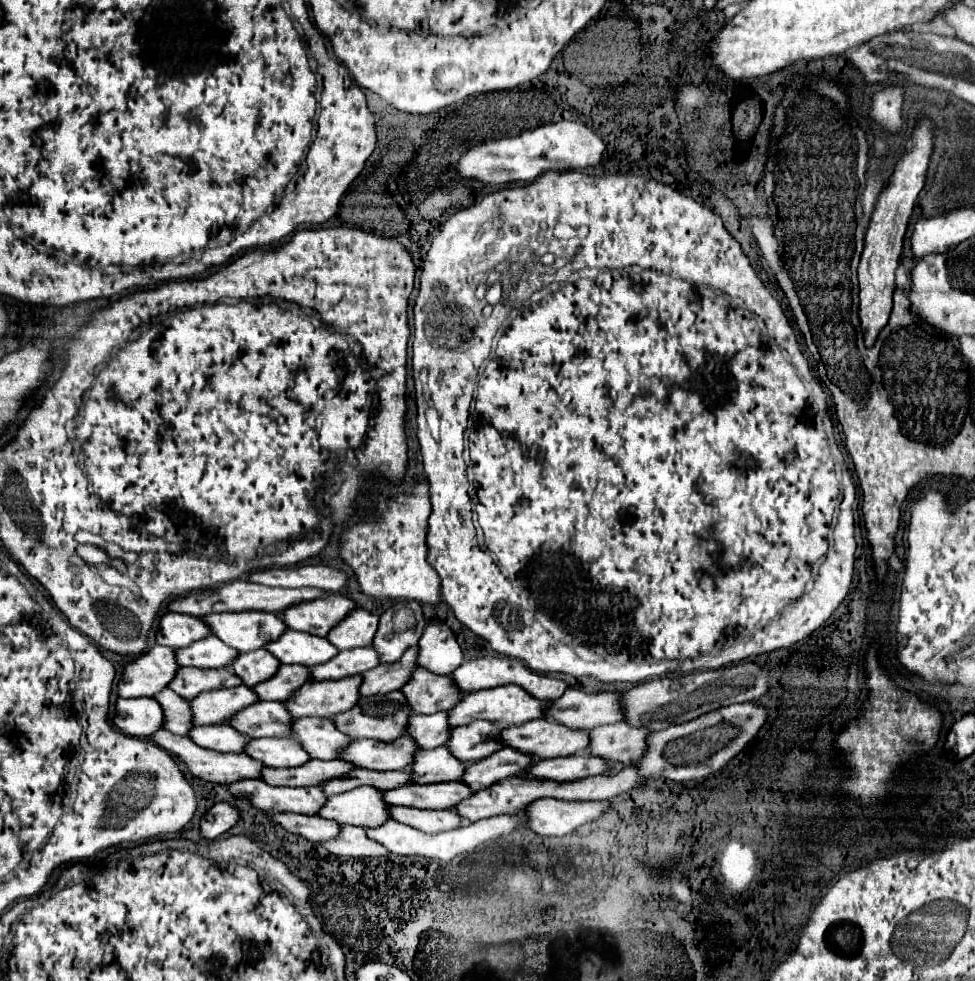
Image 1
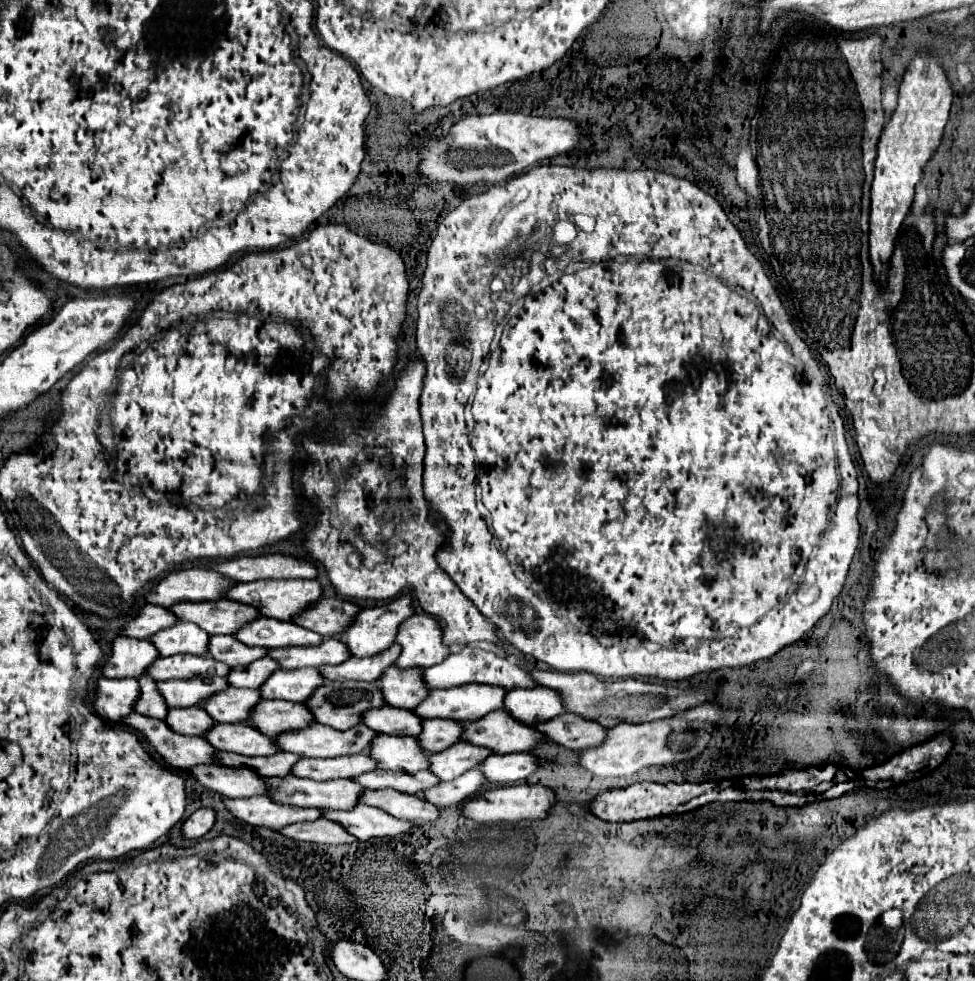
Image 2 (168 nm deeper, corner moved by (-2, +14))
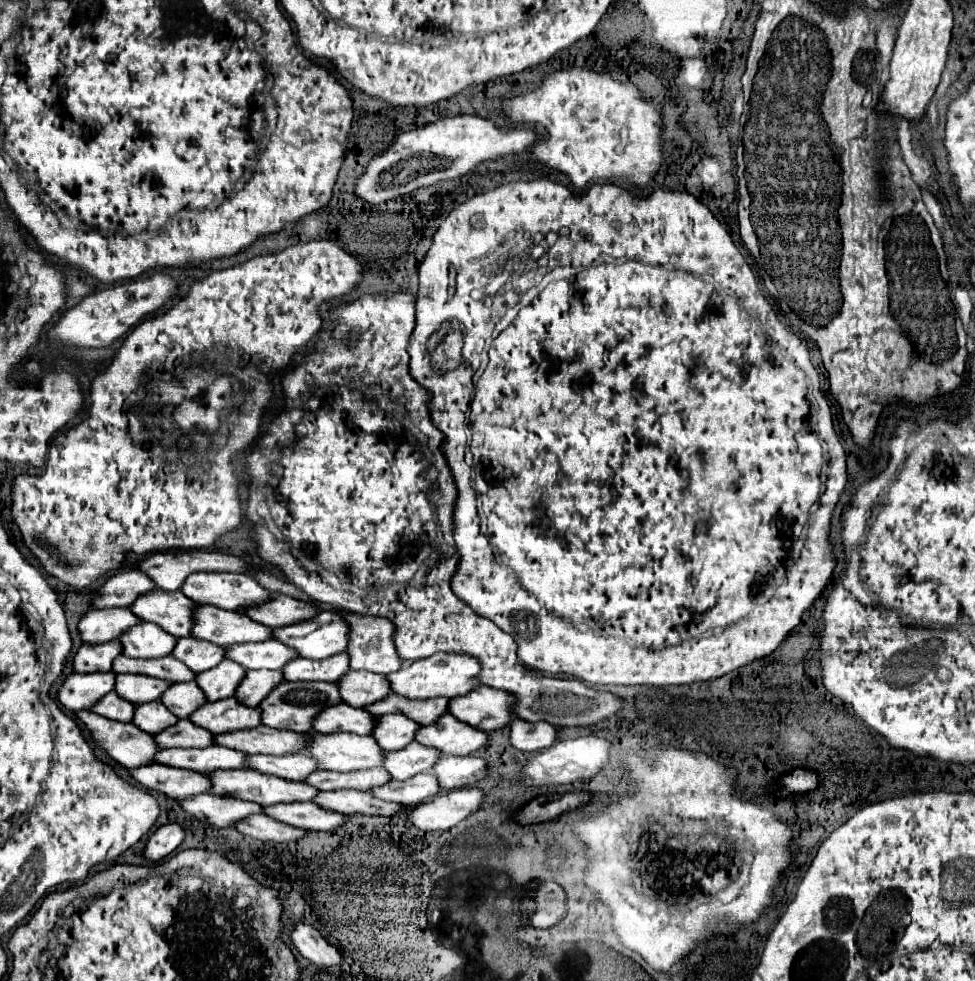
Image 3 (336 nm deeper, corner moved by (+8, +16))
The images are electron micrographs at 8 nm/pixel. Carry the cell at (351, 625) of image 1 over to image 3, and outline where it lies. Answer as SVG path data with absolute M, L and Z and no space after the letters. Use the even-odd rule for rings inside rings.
M274 596L262 606L248 608L244 614L264 626L282 628L286 624L298 624L298 620L310 620L310 616L316 616L318 612L320 608L316 604L306 604L292 596Z

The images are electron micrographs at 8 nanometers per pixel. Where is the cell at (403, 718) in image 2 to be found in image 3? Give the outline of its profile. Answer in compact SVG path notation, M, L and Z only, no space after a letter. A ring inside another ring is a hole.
M338 704L322 710L314 720L314 730L322 734L352 732L352 734L372 734L376 718L364 708L354 708L350 704Z

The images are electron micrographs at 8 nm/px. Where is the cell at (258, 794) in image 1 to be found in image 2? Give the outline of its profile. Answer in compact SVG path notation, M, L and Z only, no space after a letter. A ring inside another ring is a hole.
M198 764L186 770L200 786L226 798L250 798L260 794L260 778L248 768L228 770L218 764Z

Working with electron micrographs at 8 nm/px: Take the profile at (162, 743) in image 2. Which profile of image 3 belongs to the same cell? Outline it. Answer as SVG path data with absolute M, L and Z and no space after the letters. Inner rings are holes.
M90 710L76 714L90 728L92 736L106 750L106 754L130 770L152 764L154 756L162 750L154 744L154 734L142 732L132 722L106 720L106 716L98 716Z

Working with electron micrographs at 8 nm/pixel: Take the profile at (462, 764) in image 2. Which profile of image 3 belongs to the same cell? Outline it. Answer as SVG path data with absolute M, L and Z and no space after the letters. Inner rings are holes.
M412 742L398 752L386 752L384 768L394 780L408 780L422 770L434 768L440 754L442 752L434 752L432 748L422 748L418 742Z

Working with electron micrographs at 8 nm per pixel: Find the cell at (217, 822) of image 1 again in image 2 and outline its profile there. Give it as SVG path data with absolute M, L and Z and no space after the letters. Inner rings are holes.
M200 808L190 818L186 818L186 822L180 828L180 834L186 840L198 840L198 838L202 838L212 828L214 820L216 820L214 818L214 810Z

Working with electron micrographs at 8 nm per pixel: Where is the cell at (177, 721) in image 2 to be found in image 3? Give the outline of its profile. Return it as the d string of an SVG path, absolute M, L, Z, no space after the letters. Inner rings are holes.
M148 702L148 704L136 706L132 722L138 728L142 728L144 732L158 734L158 732L162 732L162 728L174 726L178 722L178 718L162 702Z

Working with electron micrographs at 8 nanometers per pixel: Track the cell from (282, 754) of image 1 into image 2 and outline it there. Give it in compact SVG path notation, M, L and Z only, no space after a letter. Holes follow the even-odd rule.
M246 722L236 724L216 724L204 732L204 736L216 750L236 752L242 756L268 756L276 754L276 746L272 746L272 738L264 738L258 730L252 730Z

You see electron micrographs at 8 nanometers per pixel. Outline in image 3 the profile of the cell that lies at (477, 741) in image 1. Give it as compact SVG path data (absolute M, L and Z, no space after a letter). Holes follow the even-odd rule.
M386 714L378 716L378 724L372 732L378 746L386 752L406 748L406 744L414 742L414 732L420 728L420 724L414 724L414 720L406 720L402 714Z

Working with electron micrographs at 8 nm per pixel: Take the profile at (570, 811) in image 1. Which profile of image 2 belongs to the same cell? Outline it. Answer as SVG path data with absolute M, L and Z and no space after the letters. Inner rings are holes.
M516 784L516 786L504 786L504 788L490 788L478 792L472 800L466 800L462 804L464 818L470 818L474 822L498 822L498 820L538 820L546 818L550 806L554 804L554 792L550 788L544 788L542 784L530 786L530 784Z

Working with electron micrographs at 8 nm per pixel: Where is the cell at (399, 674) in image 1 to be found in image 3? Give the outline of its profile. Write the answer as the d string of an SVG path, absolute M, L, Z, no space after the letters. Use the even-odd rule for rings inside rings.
M346 652L324 660L296 658L290 664L286 664L286 668L282 668L284 680L288 682L296 682L296 680L338 682L348 670L350 670L350 656L346 656Z

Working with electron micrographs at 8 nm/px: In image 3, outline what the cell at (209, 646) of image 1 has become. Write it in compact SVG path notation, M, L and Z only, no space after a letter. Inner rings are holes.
M138 624L138 628L130 628L118 638L124 646L124 656L130 658L158 658L168 656L178 642L168 632L162 632L156 624Z

